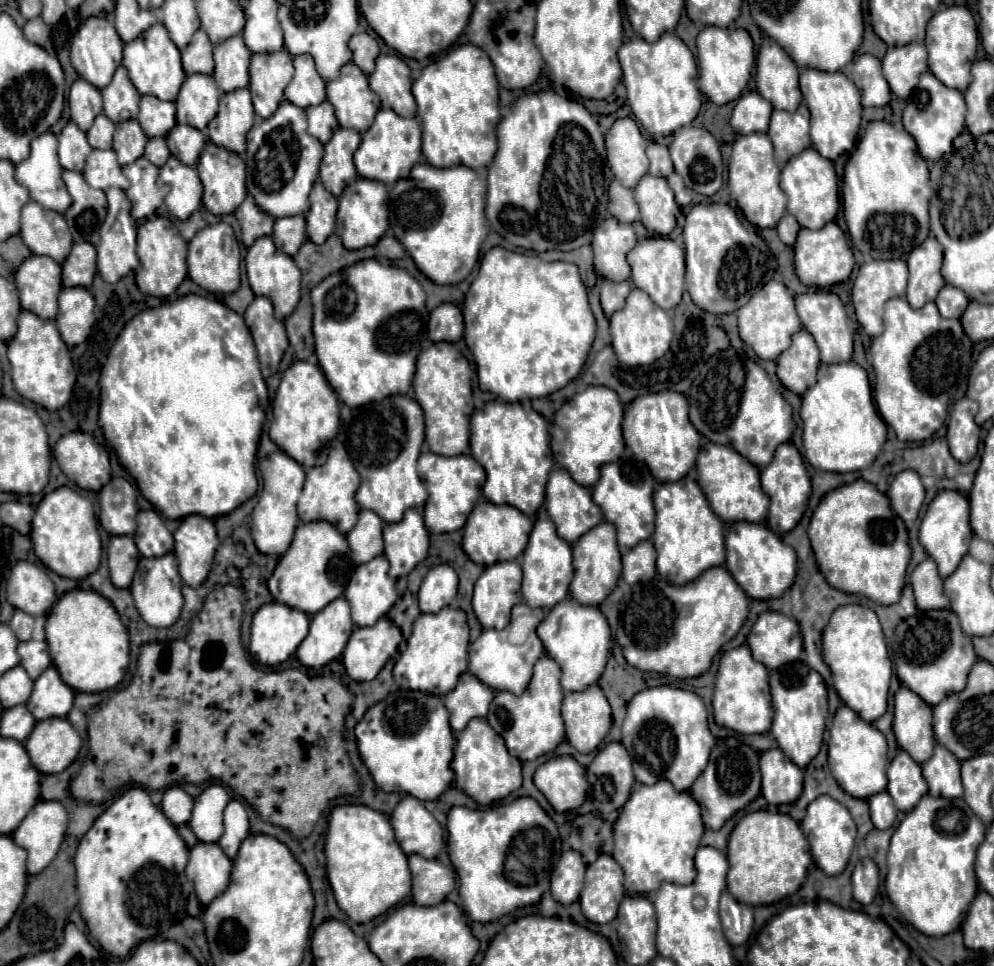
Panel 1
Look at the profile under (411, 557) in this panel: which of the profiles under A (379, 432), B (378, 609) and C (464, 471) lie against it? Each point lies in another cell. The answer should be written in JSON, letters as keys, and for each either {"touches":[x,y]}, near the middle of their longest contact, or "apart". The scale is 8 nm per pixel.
{"A":{"touches":[403,515]},"B":{"touches":[388,567]},"C":{"touches":[424,523]}}

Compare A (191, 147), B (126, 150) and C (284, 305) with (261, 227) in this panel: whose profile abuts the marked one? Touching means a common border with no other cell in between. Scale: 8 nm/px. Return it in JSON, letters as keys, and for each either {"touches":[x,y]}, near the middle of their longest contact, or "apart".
{"A":"apart","B":"apart","C":{"touches":[256,239]}}

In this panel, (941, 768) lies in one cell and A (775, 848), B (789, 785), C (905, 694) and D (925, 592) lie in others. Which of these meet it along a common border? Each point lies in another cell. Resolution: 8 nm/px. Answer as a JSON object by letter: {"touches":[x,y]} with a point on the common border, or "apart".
{"A":"apart","B":"apart","C":{"touches":[931,754]},"D":"apart"}

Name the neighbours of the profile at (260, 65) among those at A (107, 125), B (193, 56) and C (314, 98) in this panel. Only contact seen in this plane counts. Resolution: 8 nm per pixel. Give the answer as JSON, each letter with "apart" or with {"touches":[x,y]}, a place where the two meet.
{"A":"apart","B":"apart","C":{"touches":[291,78]}}

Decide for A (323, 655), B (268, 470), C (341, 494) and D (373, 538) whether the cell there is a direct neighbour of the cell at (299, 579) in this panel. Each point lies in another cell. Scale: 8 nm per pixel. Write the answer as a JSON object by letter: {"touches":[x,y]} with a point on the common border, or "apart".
{"A":{"touches":[326,605]},"B":{"touches":[291,540]},"C":{"touches":[325,522]},"D":{"touches":[348,545]}}

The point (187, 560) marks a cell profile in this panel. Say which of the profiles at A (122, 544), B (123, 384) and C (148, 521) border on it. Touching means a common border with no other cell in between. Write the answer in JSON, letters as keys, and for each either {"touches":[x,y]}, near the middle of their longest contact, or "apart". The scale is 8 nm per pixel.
{"A":"apart","B":{"touches":[198,514]},"C":{"touches":[174,542]}}

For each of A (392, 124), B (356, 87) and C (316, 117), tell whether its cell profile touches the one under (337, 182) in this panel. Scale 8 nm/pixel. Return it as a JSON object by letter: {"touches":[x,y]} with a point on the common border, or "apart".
{"A":{"touches":[353,154]},"B":{"touches":[351,128]},"C":{"touches":[331,136]}}

